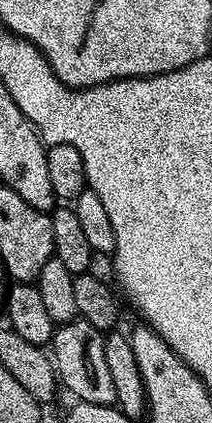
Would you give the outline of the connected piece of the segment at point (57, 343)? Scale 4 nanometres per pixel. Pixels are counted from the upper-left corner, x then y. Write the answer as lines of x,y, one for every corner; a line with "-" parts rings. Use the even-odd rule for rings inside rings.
76,319
58,326
49,346
50,356
57,374
57,381
75,396
76,402
84,401
94,405
115,405
113,379
105,359
104,334
88,321

